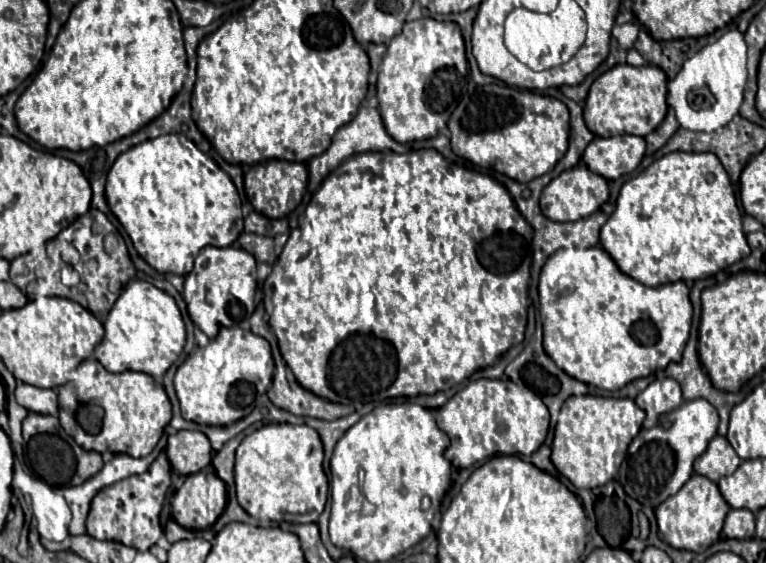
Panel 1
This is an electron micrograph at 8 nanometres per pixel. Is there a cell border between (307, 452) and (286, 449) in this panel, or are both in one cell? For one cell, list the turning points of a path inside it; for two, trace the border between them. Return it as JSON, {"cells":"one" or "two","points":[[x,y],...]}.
{"cells":"one","points":[[296,454]]}

